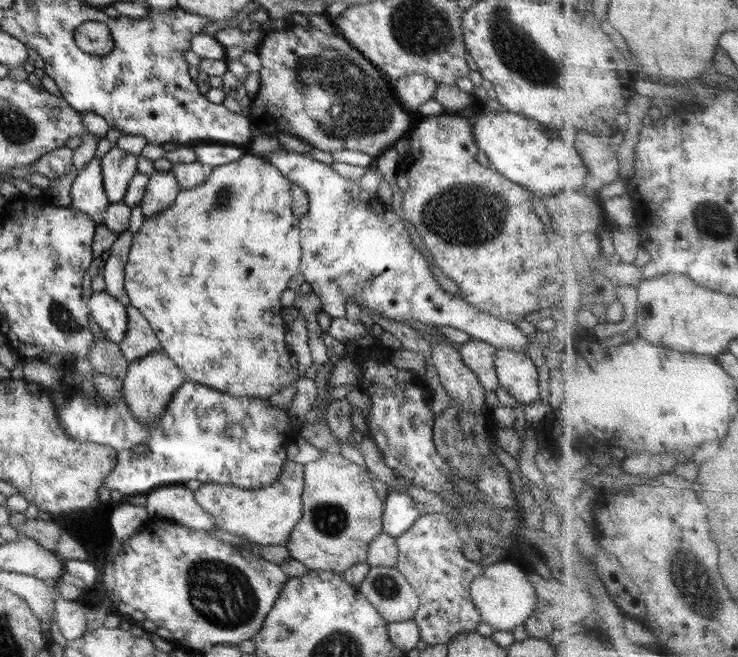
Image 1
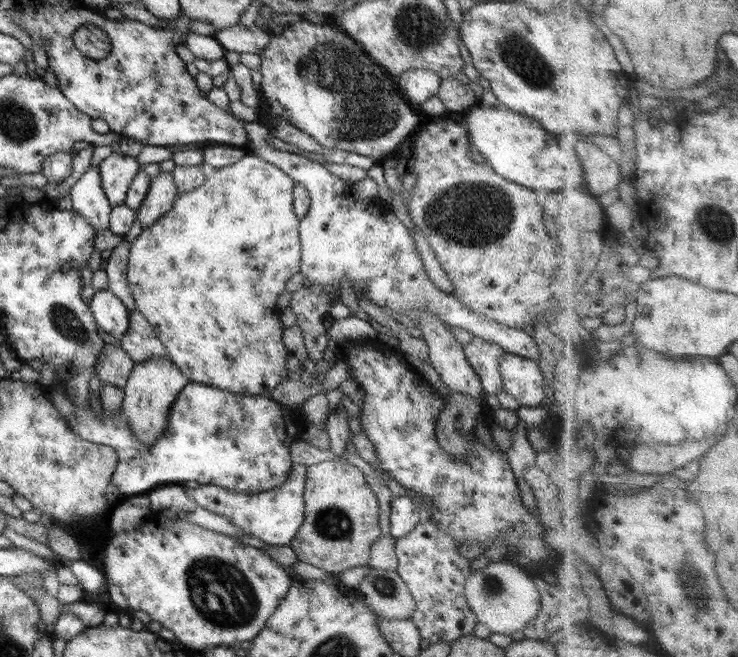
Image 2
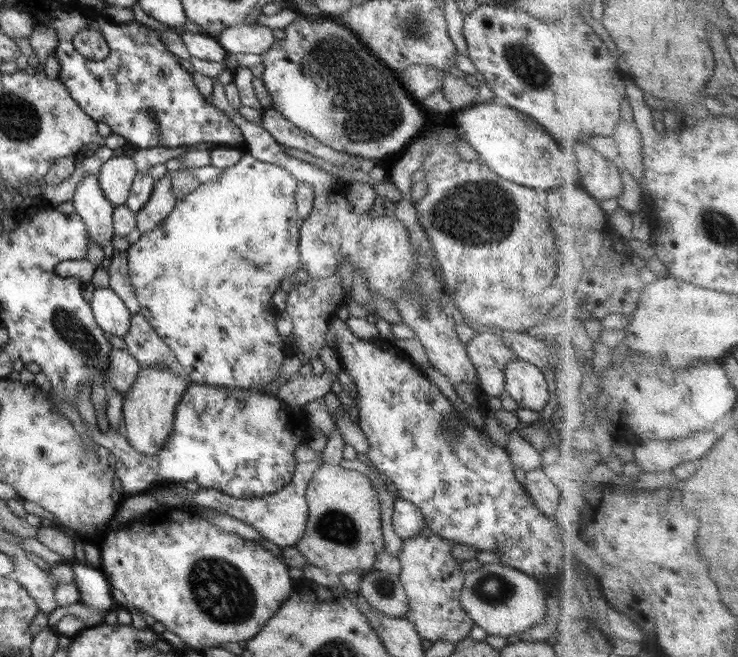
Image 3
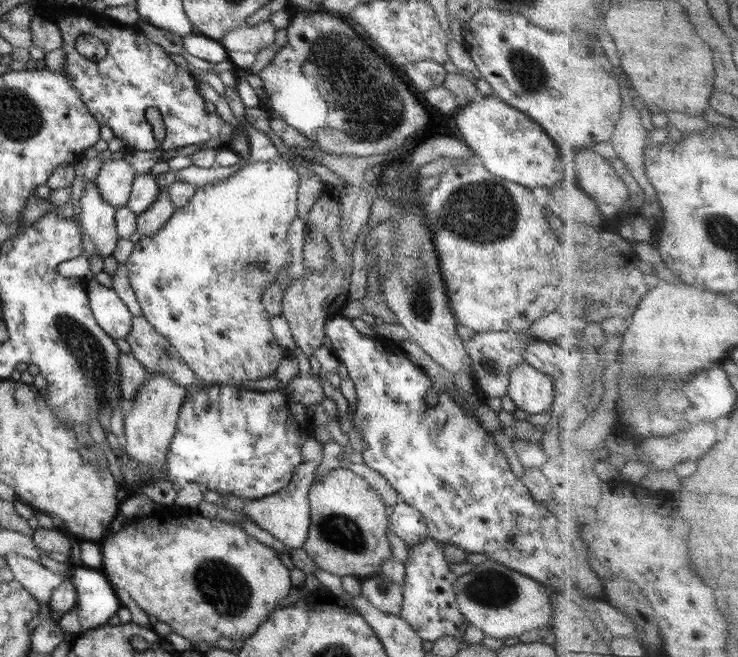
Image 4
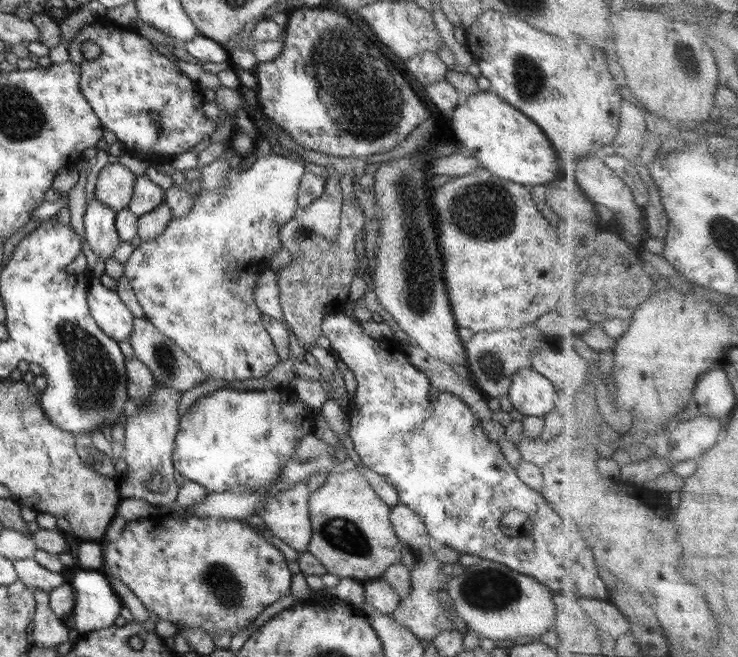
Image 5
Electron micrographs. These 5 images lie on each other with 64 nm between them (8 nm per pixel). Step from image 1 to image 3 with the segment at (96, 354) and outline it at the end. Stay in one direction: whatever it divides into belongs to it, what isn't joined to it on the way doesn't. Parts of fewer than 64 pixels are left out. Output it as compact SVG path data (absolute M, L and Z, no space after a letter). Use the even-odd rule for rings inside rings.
M112 348L108 357L110 364L104 376L107 384L124 395L128 394L134 384L134 378L138 378L143 366L126 349Z

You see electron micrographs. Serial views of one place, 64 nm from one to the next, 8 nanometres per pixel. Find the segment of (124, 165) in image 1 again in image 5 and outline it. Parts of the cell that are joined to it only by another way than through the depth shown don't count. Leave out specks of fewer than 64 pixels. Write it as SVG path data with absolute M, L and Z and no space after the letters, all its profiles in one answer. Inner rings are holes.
M108 164L96 180L95 200L114 212L126 209L133 196L136 177L122 164Z

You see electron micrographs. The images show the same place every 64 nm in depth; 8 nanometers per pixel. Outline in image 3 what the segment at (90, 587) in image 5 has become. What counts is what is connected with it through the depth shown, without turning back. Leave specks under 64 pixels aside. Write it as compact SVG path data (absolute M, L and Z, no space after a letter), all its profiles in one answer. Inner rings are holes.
M75 561L72 562L72 565L73 582L78 586L81 604L104 616L119 607L112 597L112 586L101 569Z

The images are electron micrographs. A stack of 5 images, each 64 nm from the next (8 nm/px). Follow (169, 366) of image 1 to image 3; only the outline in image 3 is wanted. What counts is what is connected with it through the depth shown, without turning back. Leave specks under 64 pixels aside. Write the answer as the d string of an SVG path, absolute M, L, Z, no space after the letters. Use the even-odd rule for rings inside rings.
M162 366L140 368L138 378L134 378L132 388L125 395L122 414L122 429L130 446L136 452L154 457L154 454L158 454L162 450L162 446L166 444L166 440L174 428L174 412L180 400L183 400L182 396L186 392L188 384L184 378L180 378L178 374L174 374L168 368L162 368Z

